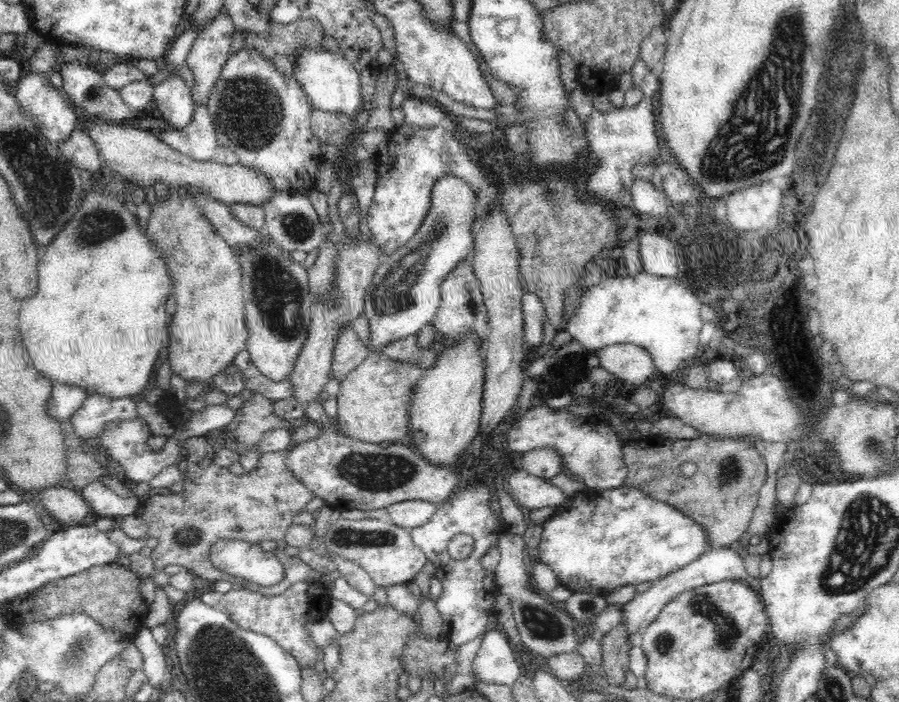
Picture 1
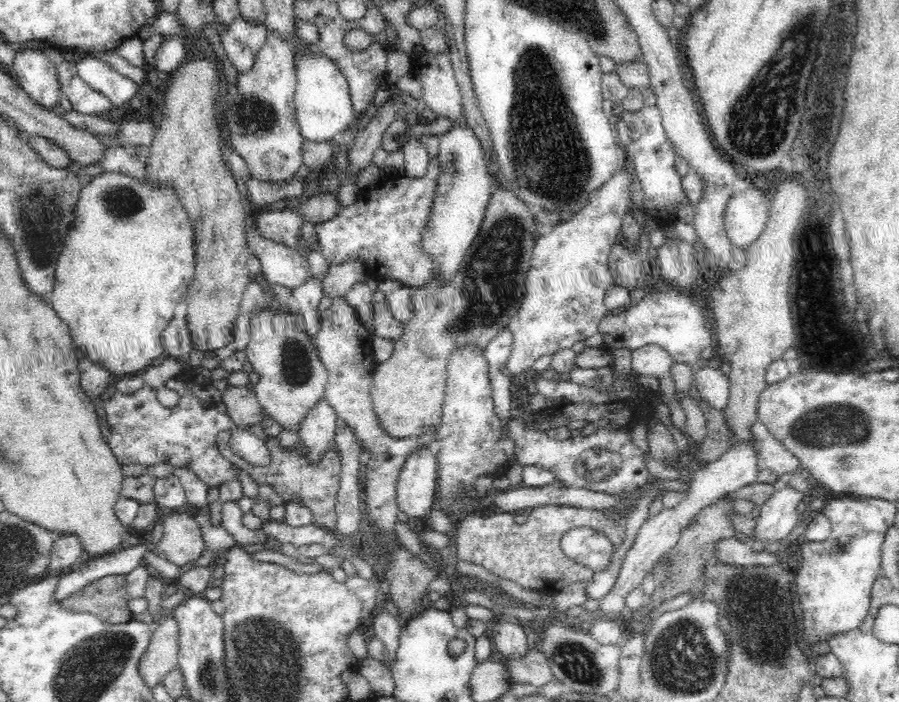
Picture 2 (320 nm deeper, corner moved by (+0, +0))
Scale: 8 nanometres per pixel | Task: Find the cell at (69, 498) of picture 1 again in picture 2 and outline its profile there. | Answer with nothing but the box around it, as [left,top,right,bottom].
[45,534,84,576]

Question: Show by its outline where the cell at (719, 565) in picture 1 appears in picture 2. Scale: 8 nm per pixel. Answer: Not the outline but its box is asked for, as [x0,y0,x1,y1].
[751,485,807,542]

